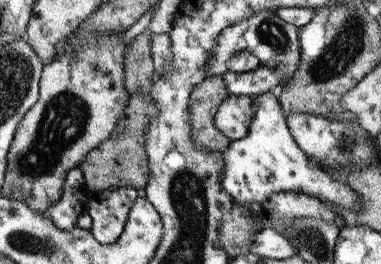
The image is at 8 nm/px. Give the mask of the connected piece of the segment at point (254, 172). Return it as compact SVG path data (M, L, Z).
M277 91L254 97L255 115L250 131L245 138L231 140L224 151L223 188L235 203L248 205L267 200L280 192L302 192L309 196L331 201L340 207L355 209L363 199L351 186L339 182L325 169L320 169L311 158L300 149L299 144L287 125L287 118L280 106Z

